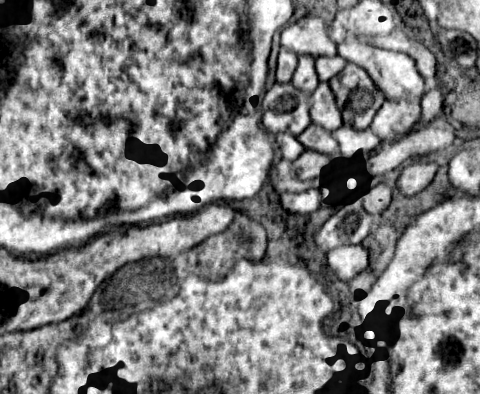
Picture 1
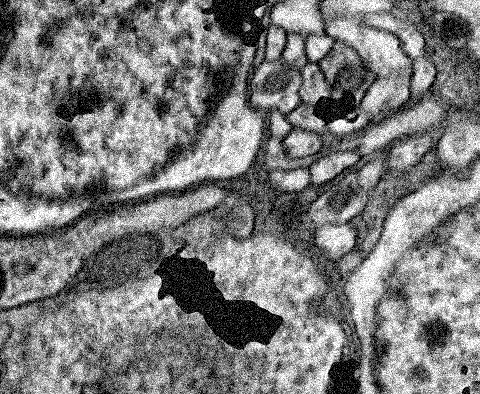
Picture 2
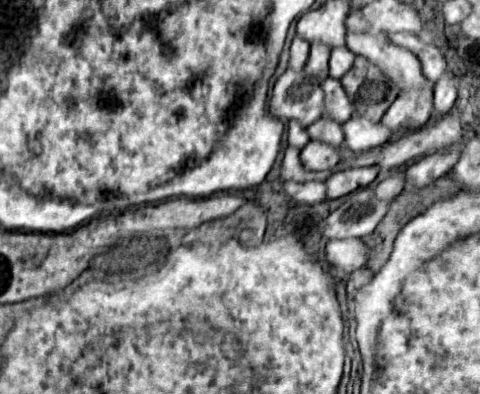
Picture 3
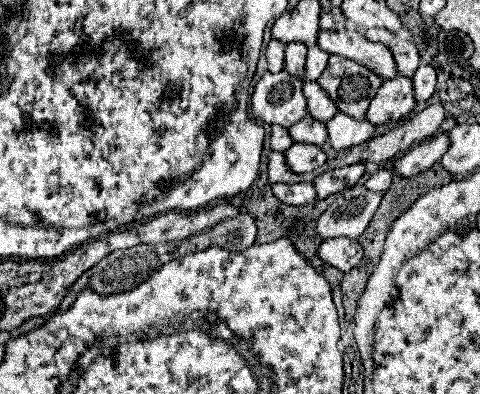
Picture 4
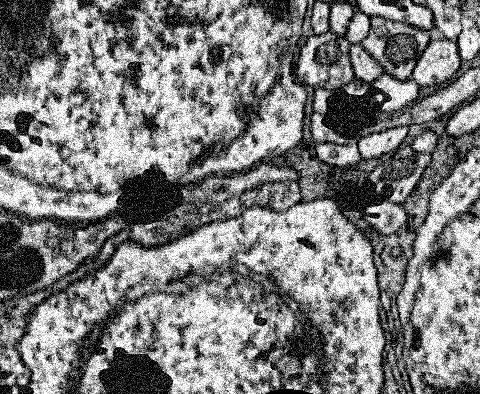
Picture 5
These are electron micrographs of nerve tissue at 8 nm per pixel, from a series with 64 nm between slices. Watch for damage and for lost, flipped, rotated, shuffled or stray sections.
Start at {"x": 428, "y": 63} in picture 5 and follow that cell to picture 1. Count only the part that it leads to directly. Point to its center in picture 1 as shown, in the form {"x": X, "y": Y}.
{"x": 395, "y": 119}

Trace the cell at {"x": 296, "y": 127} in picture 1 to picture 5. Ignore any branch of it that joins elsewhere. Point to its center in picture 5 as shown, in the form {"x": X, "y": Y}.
{"x": 326, "y": 62}

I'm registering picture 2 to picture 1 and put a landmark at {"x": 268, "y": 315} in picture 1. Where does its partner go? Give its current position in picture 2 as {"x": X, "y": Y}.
{"x": 254, "y": 295}

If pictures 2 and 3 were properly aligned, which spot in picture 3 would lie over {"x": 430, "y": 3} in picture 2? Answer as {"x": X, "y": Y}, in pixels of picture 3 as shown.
{"x": 455, "y": 27}

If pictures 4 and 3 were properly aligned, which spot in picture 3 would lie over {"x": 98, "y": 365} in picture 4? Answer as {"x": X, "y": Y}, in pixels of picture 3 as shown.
{"x": 98, "y": 343}

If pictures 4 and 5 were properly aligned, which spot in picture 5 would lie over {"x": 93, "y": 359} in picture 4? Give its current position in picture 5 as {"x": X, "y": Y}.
{"x": 133, "y": 321}

